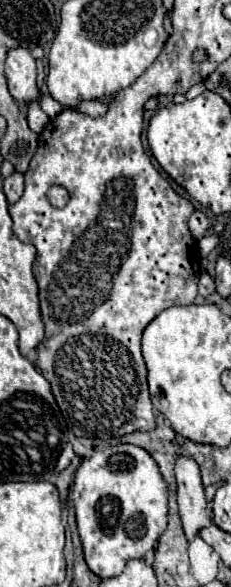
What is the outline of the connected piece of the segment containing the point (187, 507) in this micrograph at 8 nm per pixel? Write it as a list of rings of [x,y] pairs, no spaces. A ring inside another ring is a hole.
[[[181,455],[175,465],[175,475],[177,475],[177,505],[183,521],[183,531],[187,535],[187,541],[193,541],[203,527],[211,525],[199,465],[193,459]]]

